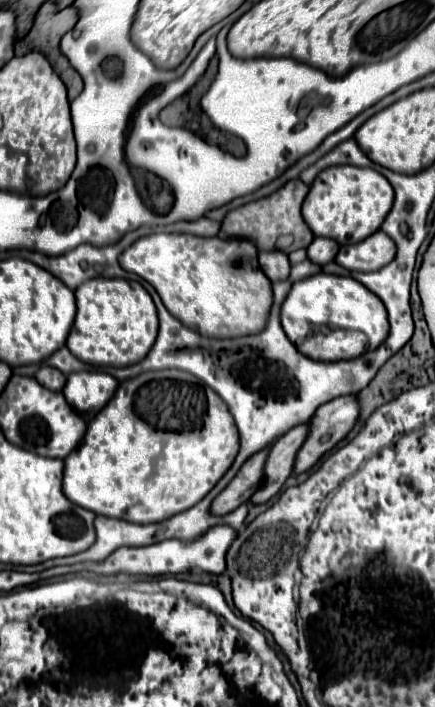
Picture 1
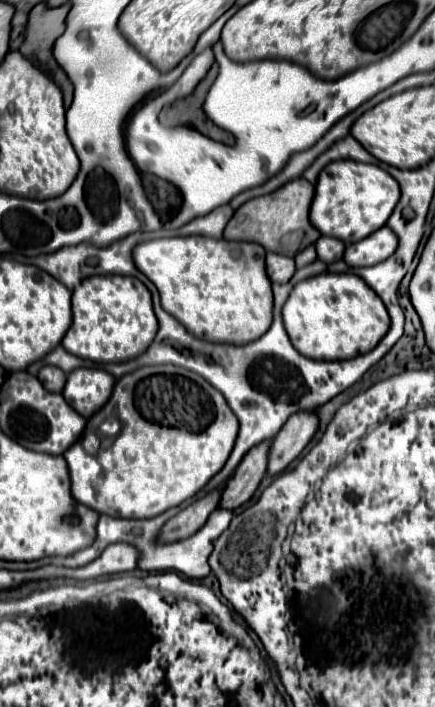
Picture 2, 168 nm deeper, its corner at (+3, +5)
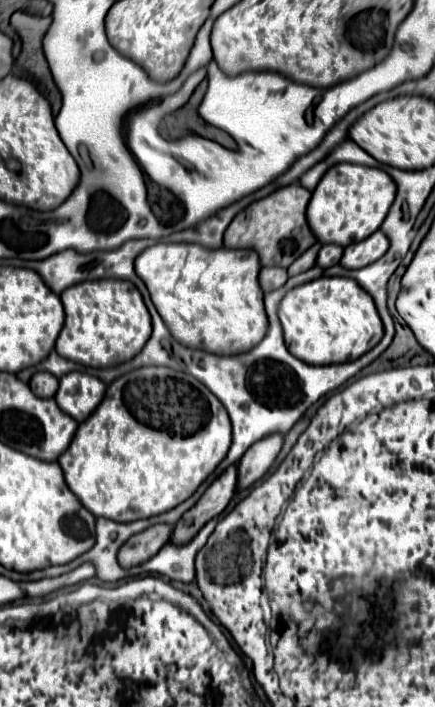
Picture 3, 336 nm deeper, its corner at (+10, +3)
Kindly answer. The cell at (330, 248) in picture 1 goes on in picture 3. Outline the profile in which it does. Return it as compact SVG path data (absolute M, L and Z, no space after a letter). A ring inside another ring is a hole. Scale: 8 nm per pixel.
M323 245L321 251L319 251L319 257L317 257L317 265L327 269L327 267L333 267L339 263L343 255L343 247L341 245Z

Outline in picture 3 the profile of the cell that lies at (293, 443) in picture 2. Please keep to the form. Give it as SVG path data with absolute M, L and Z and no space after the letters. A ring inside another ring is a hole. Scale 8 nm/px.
M269 435L267 439L261 439L257 443L253 443L245 455L239 459L237 465L237 491L251 487L257 479L261 479L271 463L275 461L279 449L283 443L283 435Z

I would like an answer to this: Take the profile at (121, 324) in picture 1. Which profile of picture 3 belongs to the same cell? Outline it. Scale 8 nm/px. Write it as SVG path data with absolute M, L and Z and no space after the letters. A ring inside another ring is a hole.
M101 279L77 283L61 293L61 301L65 307L65 325L57 337L55 351L65 359L87 367L115 367L133 359L133 355L137 355L137 351L141 351L141 347L151 337L151 315L143 303L141 293L131 281Z

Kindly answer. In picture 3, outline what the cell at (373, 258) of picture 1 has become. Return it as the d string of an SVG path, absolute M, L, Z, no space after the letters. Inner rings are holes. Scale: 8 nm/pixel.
M375 231L371 237L345 247L341 265L345 269L367 267L367 265L375 263L377 259L381 259L387 253L387 249L389 249L389 239L385 237L383 231Z

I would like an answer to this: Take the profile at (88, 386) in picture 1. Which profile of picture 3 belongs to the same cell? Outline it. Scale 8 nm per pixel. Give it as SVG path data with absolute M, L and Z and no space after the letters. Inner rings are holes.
M69 373L59 379L59 391L55 395L61 411L77 419L77 423L85 421L101 403L105 395L105 383L87 373Z

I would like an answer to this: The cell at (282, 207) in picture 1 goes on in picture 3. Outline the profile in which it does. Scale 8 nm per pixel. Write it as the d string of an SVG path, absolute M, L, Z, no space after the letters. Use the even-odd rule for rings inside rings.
M299 183L285 185L275 193L251 203L247 207L247 227L239 227L239 213L225 231L227 249L255 249L261 257L263 267L289 267L297 257L301 257L313 243L315 237L307 225L305 209L311 199L311 193Z

